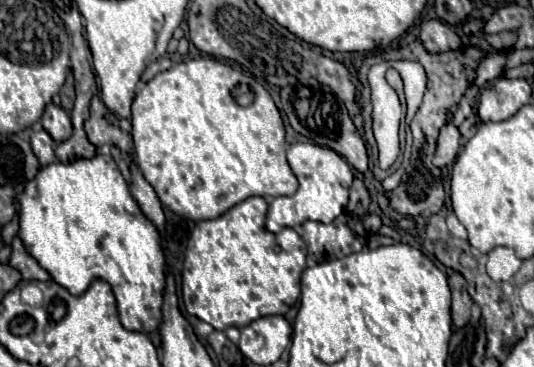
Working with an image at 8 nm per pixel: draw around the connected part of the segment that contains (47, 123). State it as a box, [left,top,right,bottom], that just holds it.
[42,103,72,143]

